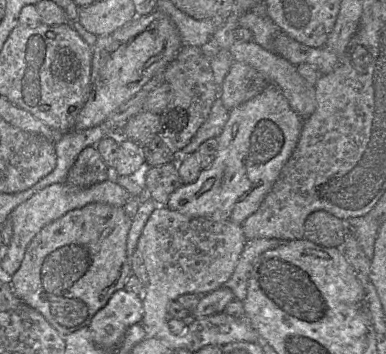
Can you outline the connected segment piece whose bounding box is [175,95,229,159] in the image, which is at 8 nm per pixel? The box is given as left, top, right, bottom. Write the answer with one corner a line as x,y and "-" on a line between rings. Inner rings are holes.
219,95
213,102
209,115
199,127
191,141
179,152
175,153
177,159
195,154
198,147
210,138
217,138
222,132
229,117
229,111
223,105

